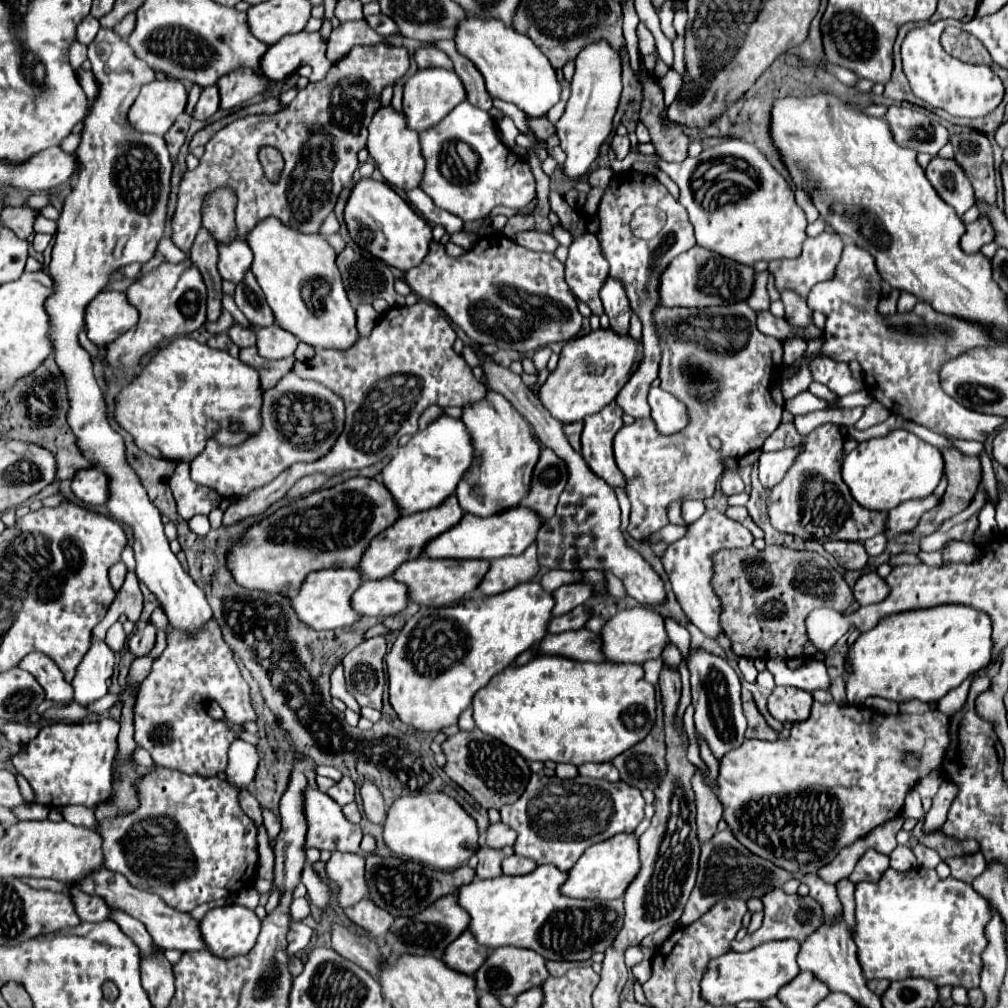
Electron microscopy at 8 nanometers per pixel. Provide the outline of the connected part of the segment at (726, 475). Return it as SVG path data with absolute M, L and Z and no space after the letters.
M728 459L724 463L724 473L722 473L722 479L720 479L720 487L722 487L722 493L726 497L744 491L744 483L742 483L742 479L738 475L738 463L736 463L736 459Z

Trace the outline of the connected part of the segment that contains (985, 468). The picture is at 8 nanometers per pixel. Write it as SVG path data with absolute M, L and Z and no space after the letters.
M986 451L981 452L980 462L982 465L982 482L986 490L989 492L994 501L994 505L998 503L997 480L992 466L992 461Z

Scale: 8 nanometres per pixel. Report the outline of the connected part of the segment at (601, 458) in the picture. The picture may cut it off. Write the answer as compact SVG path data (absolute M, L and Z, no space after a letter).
M612 403L584 419L582 457L586 459L588 467L610 487L624 487L624 477L612 455L612 439L622 425L622 415L612 411Z

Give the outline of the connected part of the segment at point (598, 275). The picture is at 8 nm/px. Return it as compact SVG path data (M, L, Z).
M584 233L582 237L574 239L574 243L568 247L566 283L598 317L604 313L598 291L602 289L606 277L608 261L600 253L598 239L592 233Z

